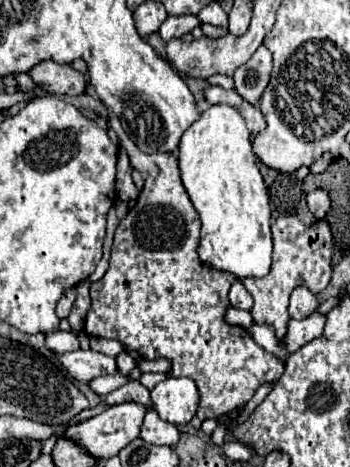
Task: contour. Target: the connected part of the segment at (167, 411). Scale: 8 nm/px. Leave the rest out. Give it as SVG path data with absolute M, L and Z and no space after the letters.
M168 376L152 390L152 408L166 422L184 426L198 410L200 392L192 378Z

